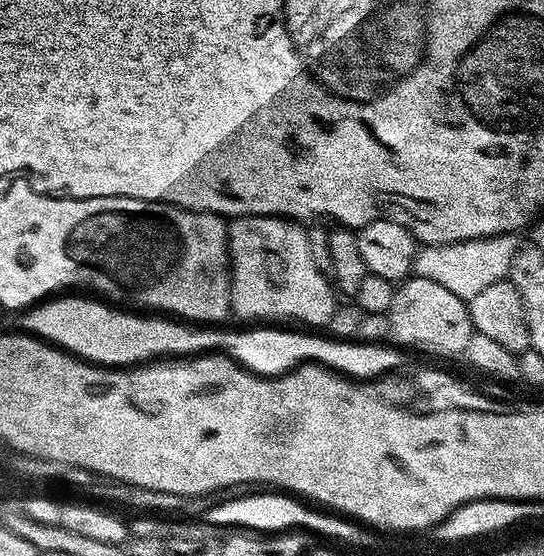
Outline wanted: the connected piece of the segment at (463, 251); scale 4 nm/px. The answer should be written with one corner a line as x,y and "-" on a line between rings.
506,232
465,242
428,244
416,251
413,272
415,276
429,278
429,282
437,282
437,286
445,286
445,290
457,294
457,298
470,302
479,291
493,286
493,282
501,282
510,277
519,242
520,237
516,233

